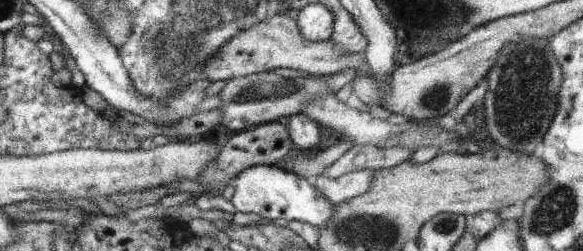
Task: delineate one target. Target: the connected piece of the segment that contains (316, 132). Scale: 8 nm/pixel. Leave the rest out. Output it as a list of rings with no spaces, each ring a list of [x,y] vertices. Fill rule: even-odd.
[[[302,113],[288,115],[283,122],[289,134],[289,140],[296,149],[305,153],[315,153],[320,139],[320,126]]]

